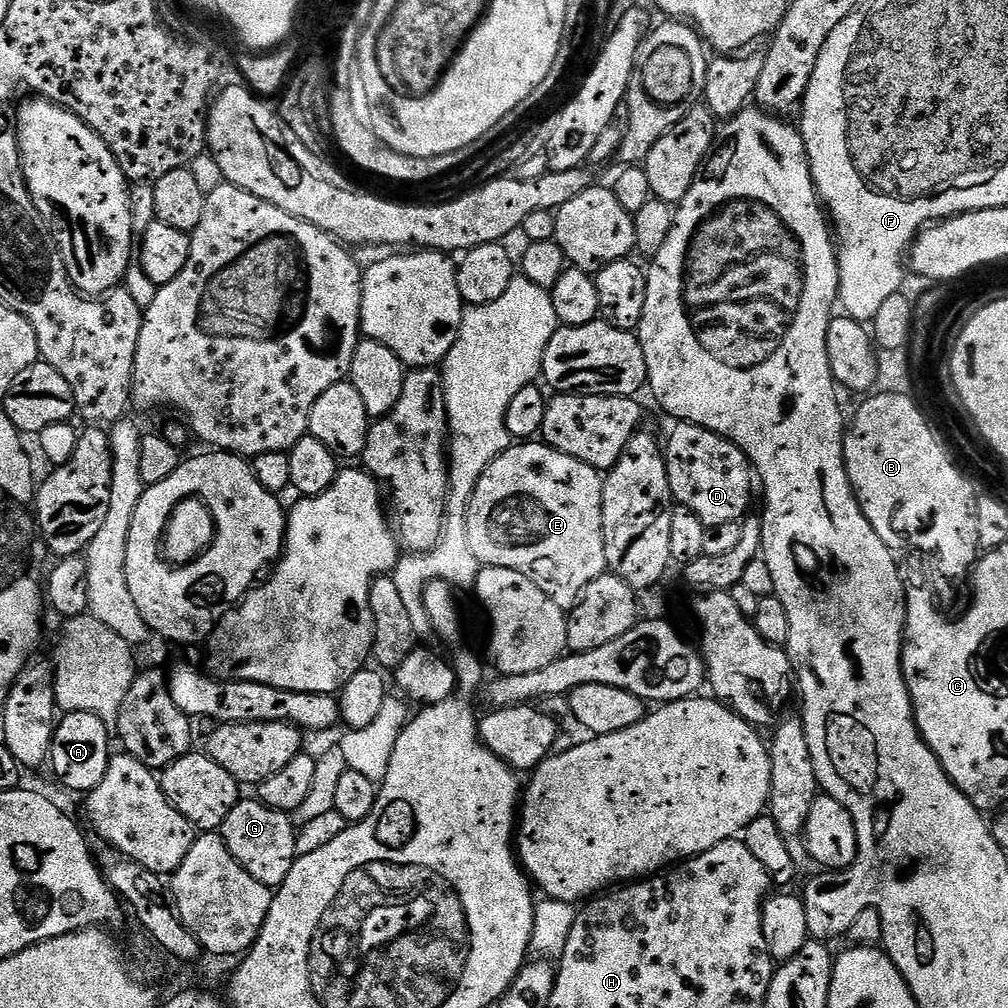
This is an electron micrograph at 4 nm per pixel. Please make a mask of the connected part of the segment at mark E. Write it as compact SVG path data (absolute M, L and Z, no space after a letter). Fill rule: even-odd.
M543 442L513 443L480 475L468 503L474 558L485 568L518 570L565 610L594 578L605 575L601 473Z

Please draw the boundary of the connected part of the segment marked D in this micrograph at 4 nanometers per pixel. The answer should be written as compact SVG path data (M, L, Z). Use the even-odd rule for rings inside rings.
M680 422L668 436L668 444L663 445L666 474L670 482L673 501L679 507L690 510L702 522L705 528L723 526L725 522L740 524L749 515L748 507L752 504L752 480L754 484L754 469L748 462L748 456L733 440L727 440L717 432L706 430L697 424Z

